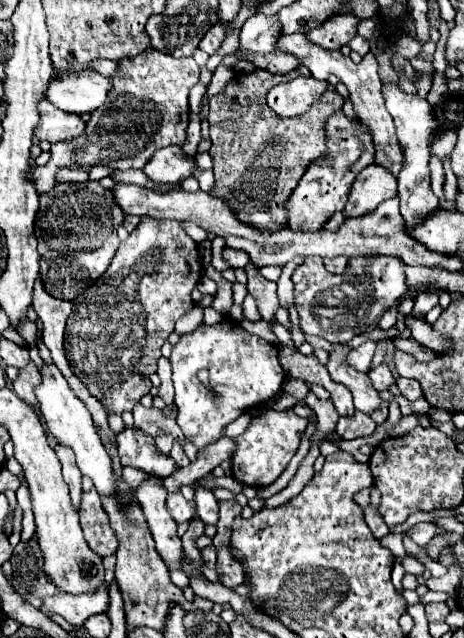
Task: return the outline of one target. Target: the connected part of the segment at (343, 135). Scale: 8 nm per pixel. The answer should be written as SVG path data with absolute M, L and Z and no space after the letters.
M343 112L333 114L333 118L329 118L329 154L325 154L325 158L317 158L317 162L309 166L297 188L283 202L287 214L287 228L295 232L321 230L335 212L345 208L353 180L365 166L373 162L375 150L367 130L359 122L347 120Z

